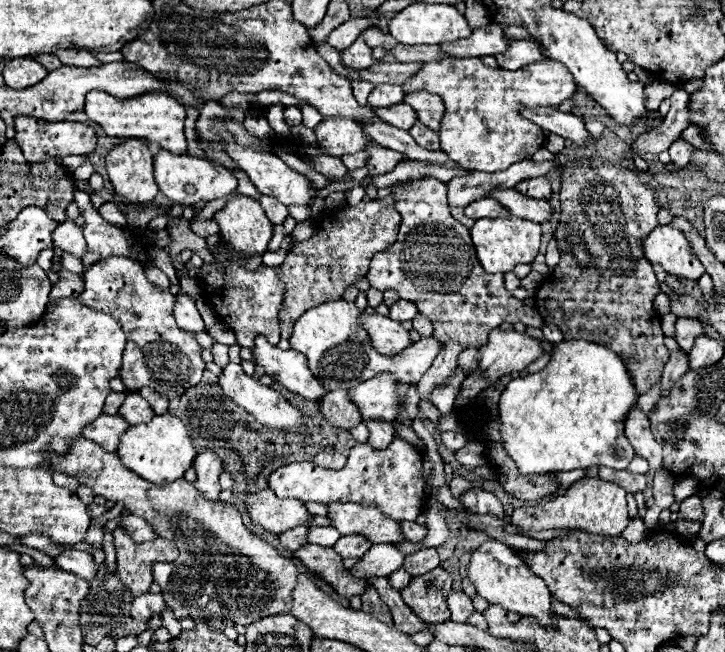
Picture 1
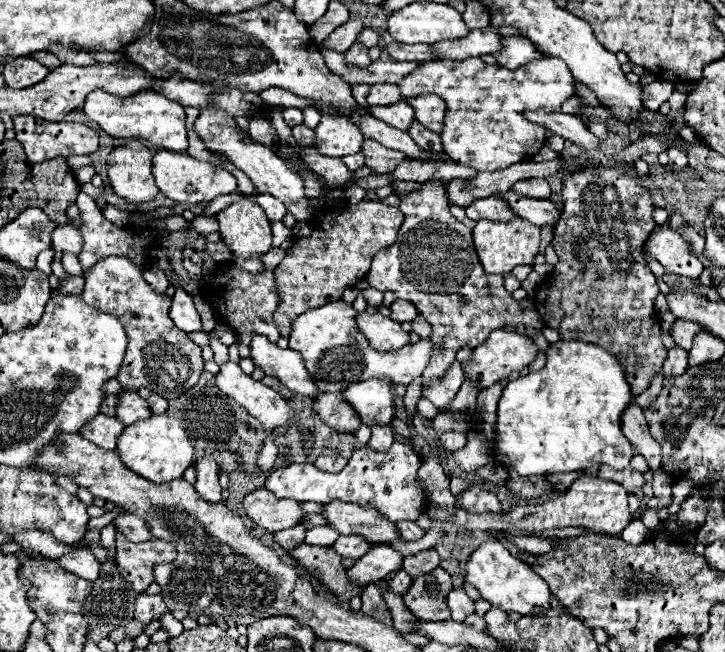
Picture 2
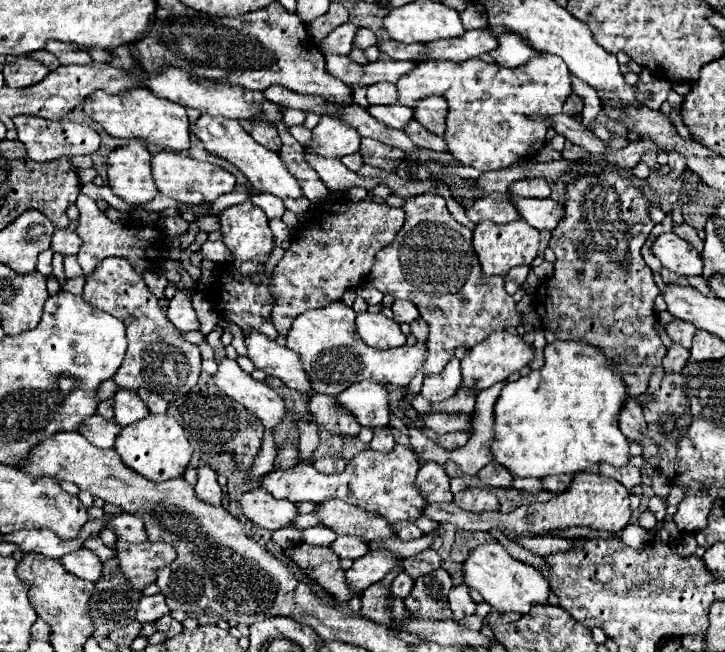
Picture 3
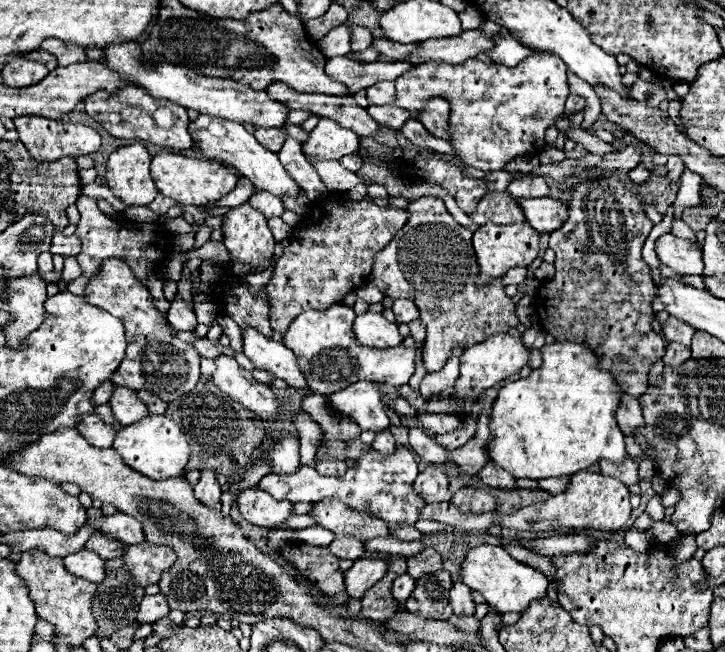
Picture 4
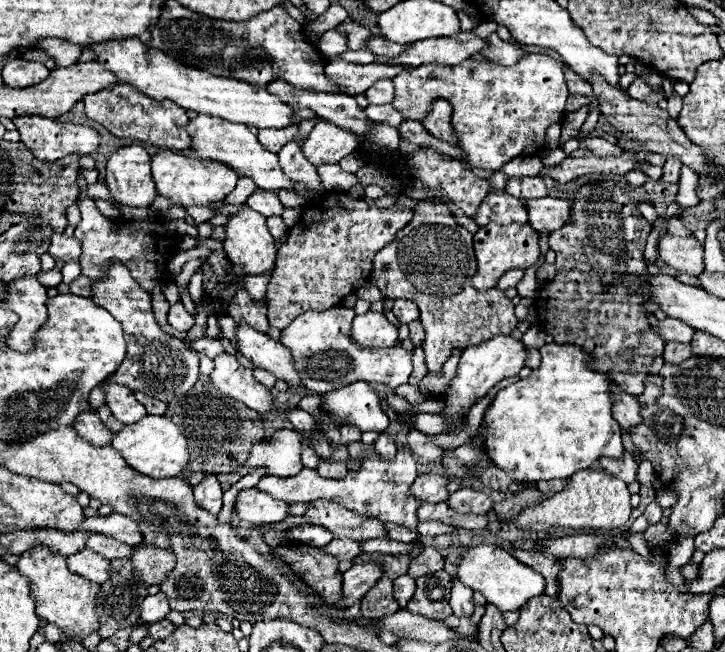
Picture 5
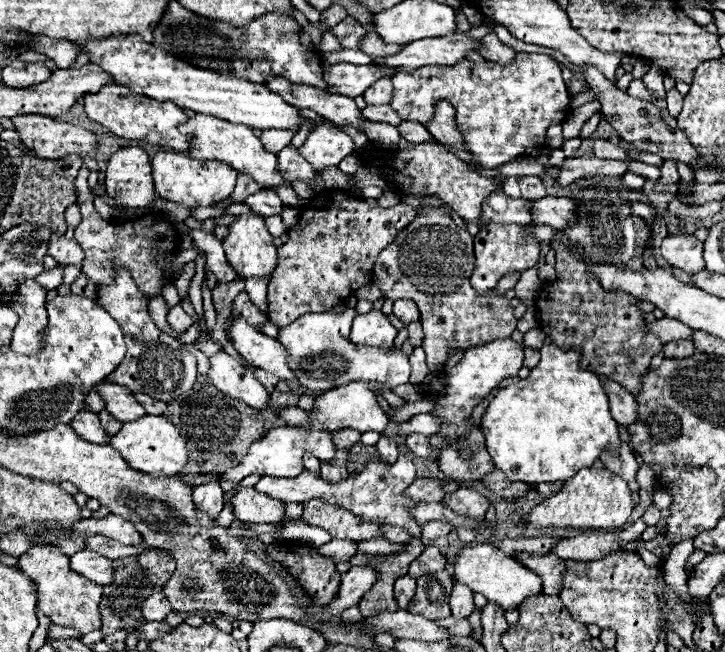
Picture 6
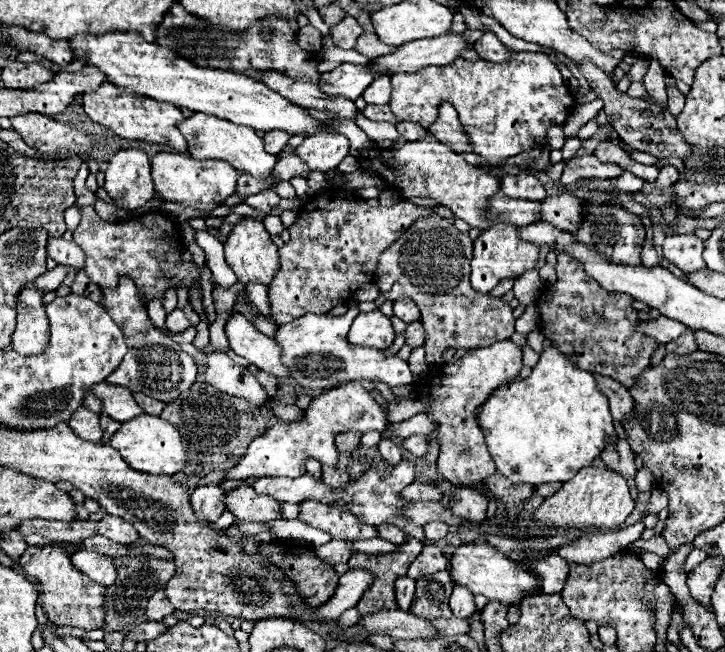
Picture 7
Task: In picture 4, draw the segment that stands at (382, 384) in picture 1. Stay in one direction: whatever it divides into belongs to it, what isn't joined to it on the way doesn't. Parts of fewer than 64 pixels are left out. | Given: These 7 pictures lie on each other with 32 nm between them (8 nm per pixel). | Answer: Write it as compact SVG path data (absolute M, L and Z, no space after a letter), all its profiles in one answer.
M364 380L334 392L328 396L328 404L334 412L340 412L340 416L350 416L362 430L380 432L390 426L382 394L372 382Z

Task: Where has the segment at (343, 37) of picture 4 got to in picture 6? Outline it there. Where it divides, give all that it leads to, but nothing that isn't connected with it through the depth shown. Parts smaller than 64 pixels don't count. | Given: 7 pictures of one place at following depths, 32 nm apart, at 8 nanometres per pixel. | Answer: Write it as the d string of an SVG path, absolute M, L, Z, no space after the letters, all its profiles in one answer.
M326 32L326 34L322 36L320 50L322 50L322 52L334 52L334 50L342 50L342 46L340 46L340 40L334 38L332 32Z

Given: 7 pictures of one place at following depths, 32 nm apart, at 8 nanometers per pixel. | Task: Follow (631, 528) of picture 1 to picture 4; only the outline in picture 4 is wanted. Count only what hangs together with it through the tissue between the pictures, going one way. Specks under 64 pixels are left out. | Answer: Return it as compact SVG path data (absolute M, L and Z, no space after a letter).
M630 528L624 532L624 539L627 546L637 552L646 553L650 548L650 542L647 539L646 532Z

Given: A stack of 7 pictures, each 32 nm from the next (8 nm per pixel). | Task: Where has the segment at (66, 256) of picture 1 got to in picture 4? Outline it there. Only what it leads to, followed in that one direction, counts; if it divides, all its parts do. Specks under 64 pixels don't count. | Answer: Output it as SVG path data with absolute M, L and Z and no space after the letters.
M68 257L64 260L64 268L62 271L62 280L65 283L82 275L82 269L78 264L76 258Z

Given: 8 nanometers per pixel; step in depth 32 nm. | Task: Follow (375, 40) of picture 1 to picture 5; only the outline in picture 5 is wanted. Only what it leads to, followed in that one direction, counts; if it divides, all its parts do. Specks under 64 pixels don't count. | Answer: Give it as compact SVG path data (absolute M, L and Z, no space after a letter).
M352 18L344 20L336 30L342 32L342 34L346 34L346 44L348 44L348 48L352 48L352 50L364 48L366 40L370 38L370 32L368 32L364 26L360 26L358 22L354 22Z

